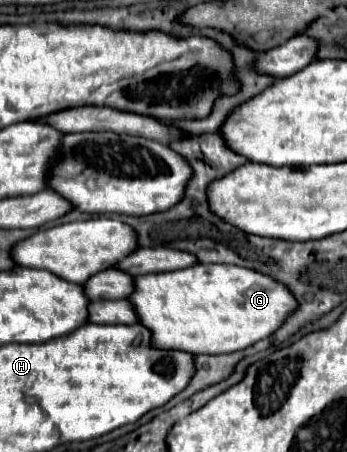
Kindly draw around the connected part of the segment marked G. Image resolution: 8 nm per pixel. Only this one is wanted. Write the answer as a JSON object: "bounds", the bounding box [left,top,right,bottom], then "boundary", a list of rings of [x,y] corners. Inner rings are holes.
{"bounds":[129,264,297,354],"boundary":[[[195,264],[175,272],[145,274],[135,278],[137,286],[129,298],[137,310],[139,322],[153,332],[153,346],[187,350],[191,354],[227,354],[253,346],[255,342],[275,334],[293,310],[297,310],[297,300],[287,286],[281,282],[257,274],[257,270],[241,268],[233,264]]]}

